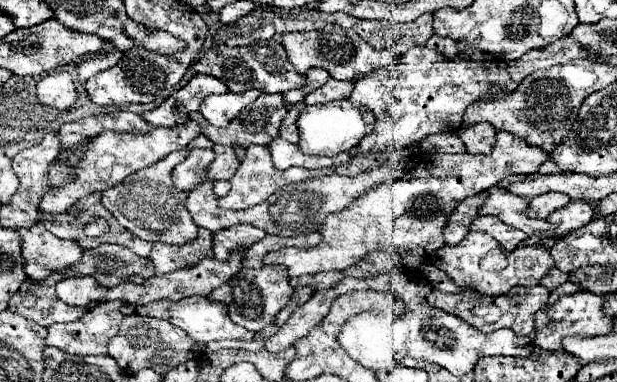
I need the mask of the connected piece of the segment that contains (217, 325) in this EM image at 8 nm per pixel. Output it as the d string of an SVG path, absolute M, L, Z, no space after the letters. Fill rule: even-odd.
M187 297L179 303L171 303L171 301L155 301L149 305L141 305L141 307L133 307L133 305L123 305L121 307L123 315L147 315L147 317L155 317L155 319L165 319L177 327L181 327L195 343L209 343L209 341L223 341L223 339L245 339L245 341L253 341L257 339L257 333L247 331L239 325L235 325L229 315L227 315L227 307L223 307L221 303L215 303L207 297Z

